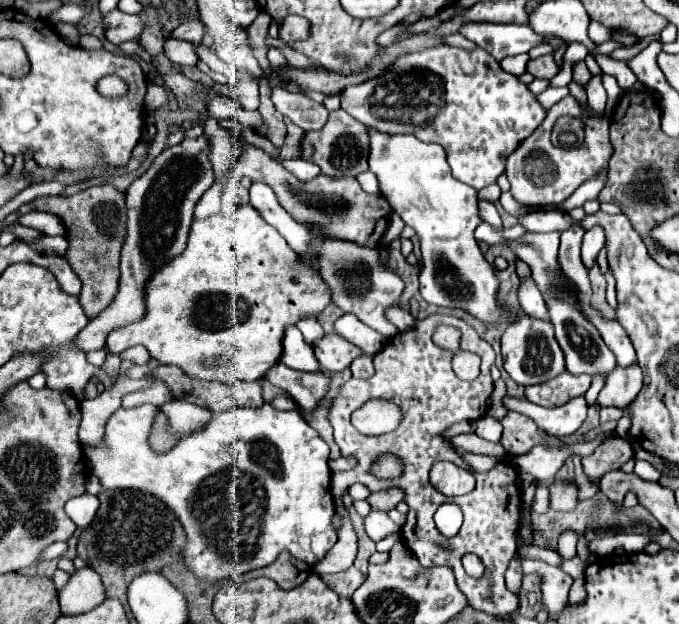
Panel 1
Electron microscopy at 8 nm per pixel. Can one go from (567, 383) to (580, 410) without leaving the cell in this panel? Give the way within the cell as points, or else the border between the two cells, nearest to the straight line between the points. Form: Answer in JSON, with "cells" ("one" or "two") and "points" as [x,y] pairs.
{"cells":"two","points":[[527,399],[533,404],[551,409],[563,406],[563,404],[570,402],[577,396],[585,395]]}

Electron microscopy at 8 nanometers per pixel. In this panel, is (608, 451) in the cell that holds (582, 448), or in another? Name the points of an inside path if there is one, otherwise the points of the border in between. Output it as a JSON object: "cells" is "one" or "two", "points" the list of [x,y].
{"cells":"two","points":[[582,457],[590,456],[601,444],[603,444],[604,441],[607,441],[609,438],[619,437]]}

